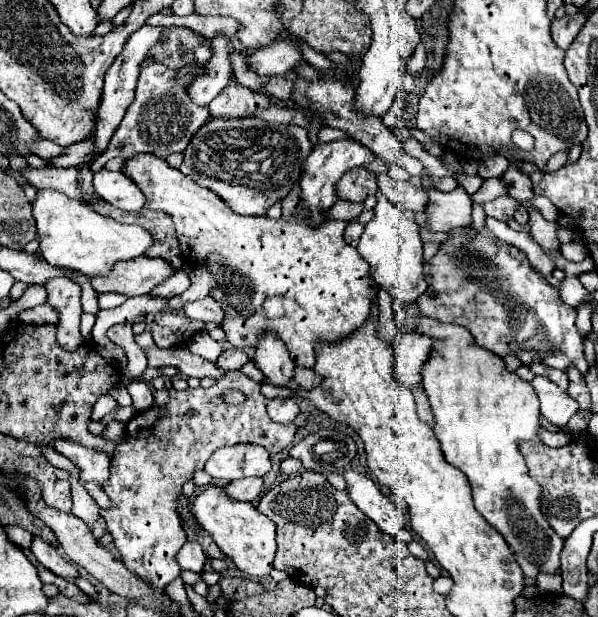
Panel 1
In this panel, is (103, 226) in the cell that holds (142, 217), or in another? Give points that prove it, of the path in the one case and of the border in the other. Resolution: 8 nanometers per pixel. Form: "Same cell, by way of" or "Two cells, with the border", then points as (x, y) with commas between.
Two cells, with the border (93, 207), (98, 214), (109, 216), (116, 220), (116, 222), (140, 225), (148, 230), (152, 235), (153, 244), (145, 255)

